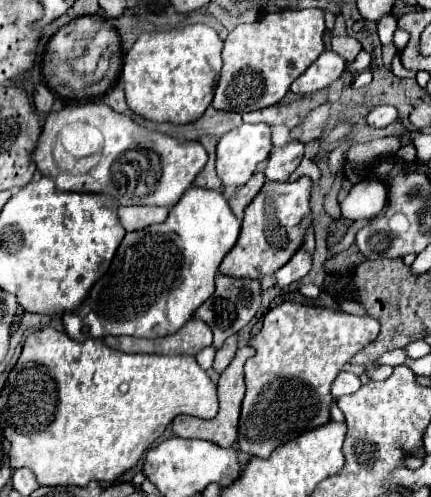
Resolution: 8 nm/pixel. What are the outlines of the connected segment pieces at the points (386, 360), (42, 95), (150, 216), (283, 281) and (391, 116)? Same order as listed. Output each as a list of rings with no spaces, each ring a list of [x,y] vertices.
[[[398,347],[398,349],[392,349],[392,351],[388,351],[388,353],[384,353],[384,357],[380,357],[380,359],[376,359],[376,363],[380,363],[380,365],[400,365],[400,363],[410,363],[410,357],[408,357],[408,353],[406,353],[406,349],[404,347]]]
[[[44,83],[36,85],[36,91],[34,91],[34,107],[38,111],[48,113],[52,109],[52,103],[54,103],[54,95],[50,93],[50,89]]]
[[[120,207],[118,219],[126,231],[138,231],[154,223],[162,223],[168,217],[166,207]]]
[[[304,247],[292,257],[292,261],[288,261],[288,265],[284,265],[282,269],[276,271],[276,283],[274,287],[278,289],[284,289],[296,281],[300,281],[308,271],[310,271],[310,265],[312,265],[312,257],[304,251]]]
[[[376,105],[368,117],[366,117],[368,125],[374,127],[374,129],[382,129],[382,127],[388,127],[392,125],[394,121],[398,121],[398,109],[392,107],[392,105]]]

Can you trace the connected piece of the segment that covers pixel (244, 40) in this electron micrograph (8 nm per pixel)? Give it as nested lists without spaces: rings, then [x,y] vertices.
[[[282,9],[276,13],[266,13],[254,23],[242,23],[228,33],[224,41],[222,59],[224,67],[214,91],[212,105],[224,111],[256,111],[270,105],[276,105],[290,89],[292,81],[300,77],[324,51],[324,13],[322,9]]]

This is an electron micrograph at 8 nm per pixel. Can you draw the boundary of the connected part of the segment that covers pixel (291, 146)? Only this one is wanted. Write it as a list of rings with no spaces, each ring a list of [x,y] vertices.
[[[300,141],[286,143],[282,149],[272,151],[264,169],[268,181],[288,181],[290,173],[300,165],[304,155],[304,145]]]

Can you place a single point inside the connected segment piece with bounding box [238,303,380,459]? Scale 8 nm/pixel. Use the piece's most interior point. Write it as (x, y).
(300, 349)

